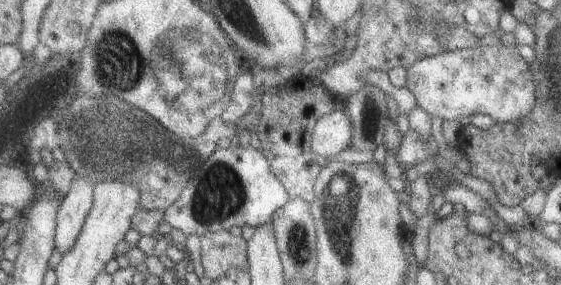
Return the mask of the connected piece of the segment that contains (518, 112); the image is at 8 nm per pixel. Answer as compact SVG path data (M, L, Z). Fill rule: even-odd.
M518 44L505 46L477 45L471 48L445 51L423 57L406 68L406 87L416 98L416 105L423 108L432 117L442 118L443 121L464 122L475 113L487 114L497 123L518 121L526 117L535 106L535 82L529 64L519 55Z

